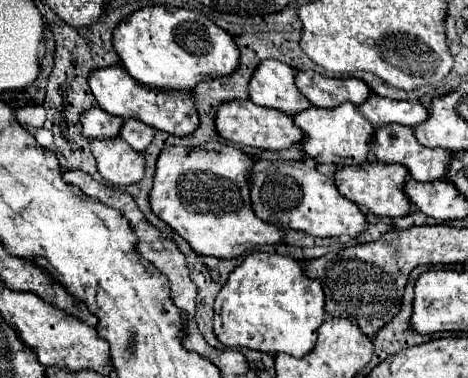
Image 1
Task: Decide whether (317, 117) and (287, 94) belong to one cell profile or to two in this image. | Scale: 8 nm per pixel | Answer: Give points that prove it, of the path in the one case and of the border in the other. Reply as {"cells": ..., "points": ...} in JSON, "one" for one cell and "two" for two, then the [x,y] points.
{"cells":"two","points":[[292,117],[295,116],[295,114],[307,110],[307,108],[310,108],[312,105]]}

